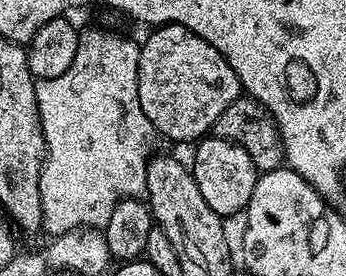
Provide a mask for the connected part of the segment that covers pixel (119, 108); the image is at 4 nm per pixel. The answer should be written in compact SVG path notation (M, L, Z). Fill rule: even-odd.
M82 28L78 29L77 55L73 57L73 66L65 70L65 74L57 74L57 78L40 80L36 83L35 93L37 94L37 106L39 107L39 117L43 127L43 137L47 143L47 155L43 161L41 178L39 179L39 189L41 190L41 210L43 211L44 233L48 232L48 237L54 238L66 232L78 232L80 230L102 230L107 227L109 218L113 215L113 206L117 206L119 200L130 200L139 198L147 190L147 164L153 159L156 151L155 140L157 133L155 127L145 118L145 110L141 110L139 101L139 50L140 45L134 44L127 36L122 36L119 32L110 32L107 28Z

